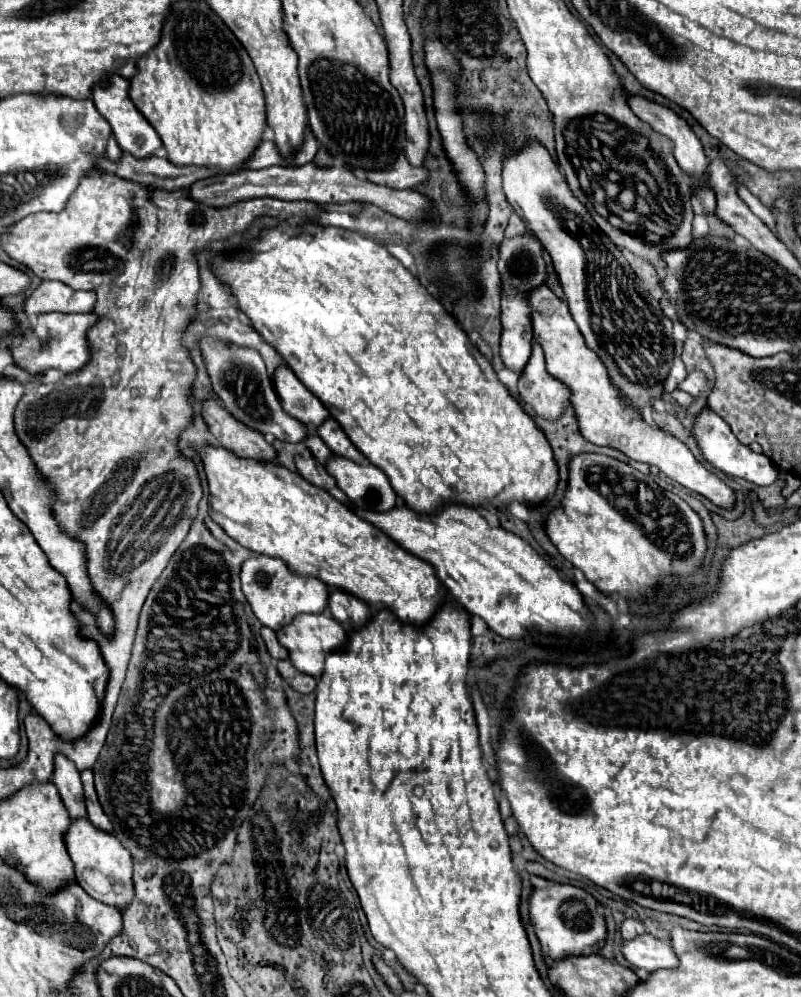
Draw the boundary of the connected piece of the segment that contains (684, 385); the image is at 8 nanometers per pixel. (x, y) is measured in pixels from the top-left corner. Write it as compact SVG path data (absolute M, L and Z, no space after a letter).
M692 372L684 382L678 384L678 390L684 390L692 396L698 396L702 390L704 390L706 382L704 382L704 374L702 372Z

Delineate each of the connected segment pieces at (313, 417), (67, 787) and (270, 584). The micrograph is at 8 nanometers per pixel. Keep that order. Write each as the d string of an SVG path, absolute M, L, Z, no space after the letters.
M278 366L272 380L286 414L292 414L292 418L298 418L298 422L306 426L320 426L328 418L324 404L296 378L288 366Z
M58 754L54 760L54 778L52 782L56 788L60 788L60 798L70 814L72 820L86 816L86 804L84 804L84 794L82 794L82 782L80 782L80 772L78 768L68 760Z
M250 556L240 570L242 592L254 612L254 616L268 628L280 630L294 620L296 614L326 612L328 606L328 586L312 576L294 574L280 558L270 556Z

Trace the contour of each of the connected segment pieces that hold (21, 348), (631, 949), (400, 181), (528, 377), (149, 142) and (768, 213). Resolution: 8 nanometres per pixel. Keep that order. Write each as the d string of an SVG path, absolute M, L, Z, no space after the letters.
M40 314L36 326L30 328L28 334L24 334L20 344L10 344L10 352L14 358L14 364L28 374L44 374L52 368L62 370L66 374L80 370L88 360L90 360L90 348L86 342L86 330L96 322L98 318L90 314Z
M642 934L630 942L622 942L622 956L634 966L646 972L660 968L678 966L678 958L668 942L654 938L652 934Z
M404 154L398 156L398 162L394 162L394 166L386 166L386 170L366 170L366 180L390 188L412 188L426 180L426 176L428 172L424 168L410 166Z
M538 344L520 374L518 390L522 402L546 420L558 420L570 398L570 390L548 374L544 354Z
M110 74L110 78L106 78L106 84L98 82L98 86L94 86L92 100L94 100L98 112L108 120L112 134L118 140L122 152L130 152L136 158L146 158L154 150L158 150L162 146L162 142L160 142L160 136L156 134L156 130L150 126L150 122L132 104L132 100L128 96L128 88L130 88L128 80L124 80L118 74Z
M740 184L740 188L738 188L738 194L740 194L740 198L744 198L744 202L750 206L750 210L764 222L764 224L768 224L768 228L776 234L776 238L780 238L778 236L778 232L776 232L776 220L774 220L774 214L772 214L772 210L770 208L766 208L758 198L754 198L742 184Z

